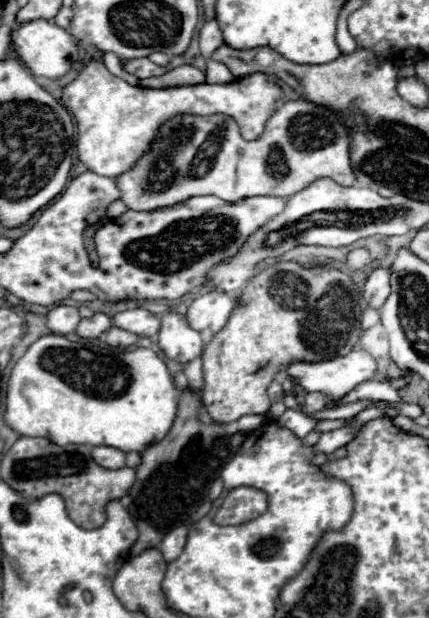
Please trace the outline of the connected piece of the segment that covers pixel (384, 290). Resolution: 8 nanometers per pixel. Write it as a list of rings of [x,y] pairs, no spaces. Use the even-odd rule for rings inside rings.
[[[388,269],[372,271],[372,275],[364,283],[362,295],[364,295],[364,303],[368,303],[368,307],[380,309],[384,305],[386,297],[390,295],[390,271]]]

